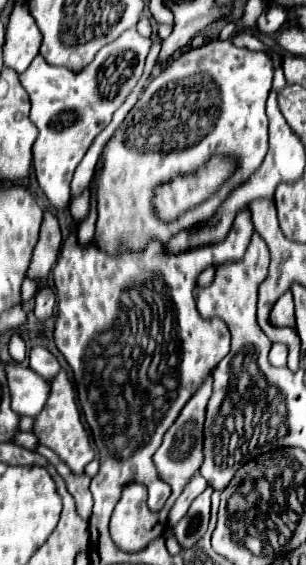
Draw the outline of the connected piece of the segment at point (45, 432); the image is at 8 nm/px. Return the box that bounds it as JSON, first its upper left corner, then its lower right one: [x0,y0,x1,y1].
[35,370,95,474]

